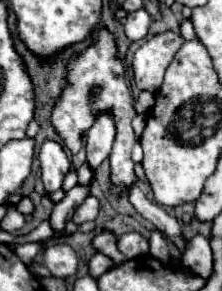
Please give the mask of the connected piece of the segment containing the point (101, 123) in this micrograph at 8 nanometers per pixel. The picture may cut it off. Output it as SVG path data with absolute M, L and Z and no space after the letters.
M103 114L95 120L95 124L91 126L89 134L87 134L87 164L89 168L97 168L111 152L115 140L115 122L113 116Z

